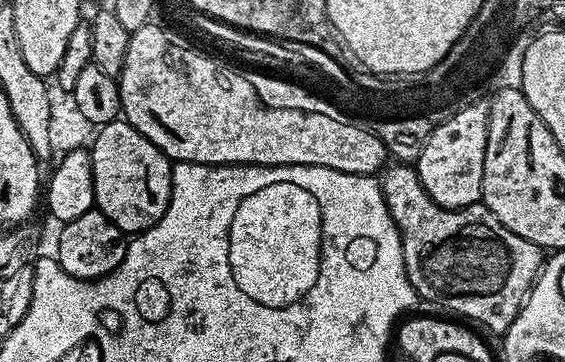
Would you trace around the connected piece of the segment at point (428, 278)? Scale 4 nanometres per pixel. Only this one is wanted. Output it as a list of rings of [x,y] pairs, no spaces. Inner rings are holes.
[[[401,162],[392,165],[393,168],[388,166],[383,169],[378,183],[382,198],[396,223],[398,238],[402,242],[404,275],[412,283],[413,293],[421,301],[424,299],[432,304],[441,304],[468,320],[477,320],[482,327],[489,328],[492,332],[507,332],[544,267],[545,253],[534,242],[518,238],[514,230],[506,230],[506,226],[502,226],[498,218],[494,218],[494,214],[484,203],[471,204],[465,208],[438,206],[432,201],[430,194],[426,194],[415,167]]]

